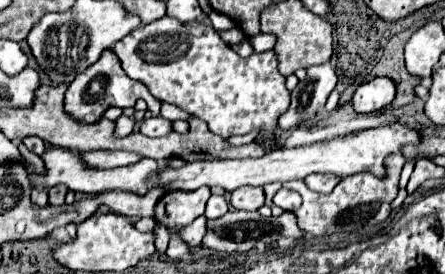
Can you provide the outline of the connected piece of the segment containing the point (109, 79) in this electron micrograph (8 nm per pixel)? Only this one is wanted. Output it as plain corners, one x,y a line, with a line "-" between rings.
105,50
101,54
101,58
89,66
85,72
81,72
67,88
65,94
65,114
69,114
71,118
77,118
77,122
85,122
85,124
93,124
99,122
99,118
105,114
107,108
111,106
119,106
119,108
133,108
135,102
143,98
147,102
147,110
153,116
159,116
159,106
161,102
155,100
149,90
141,84
131,80
123,70
121,64
117,62
117,56
111,50

